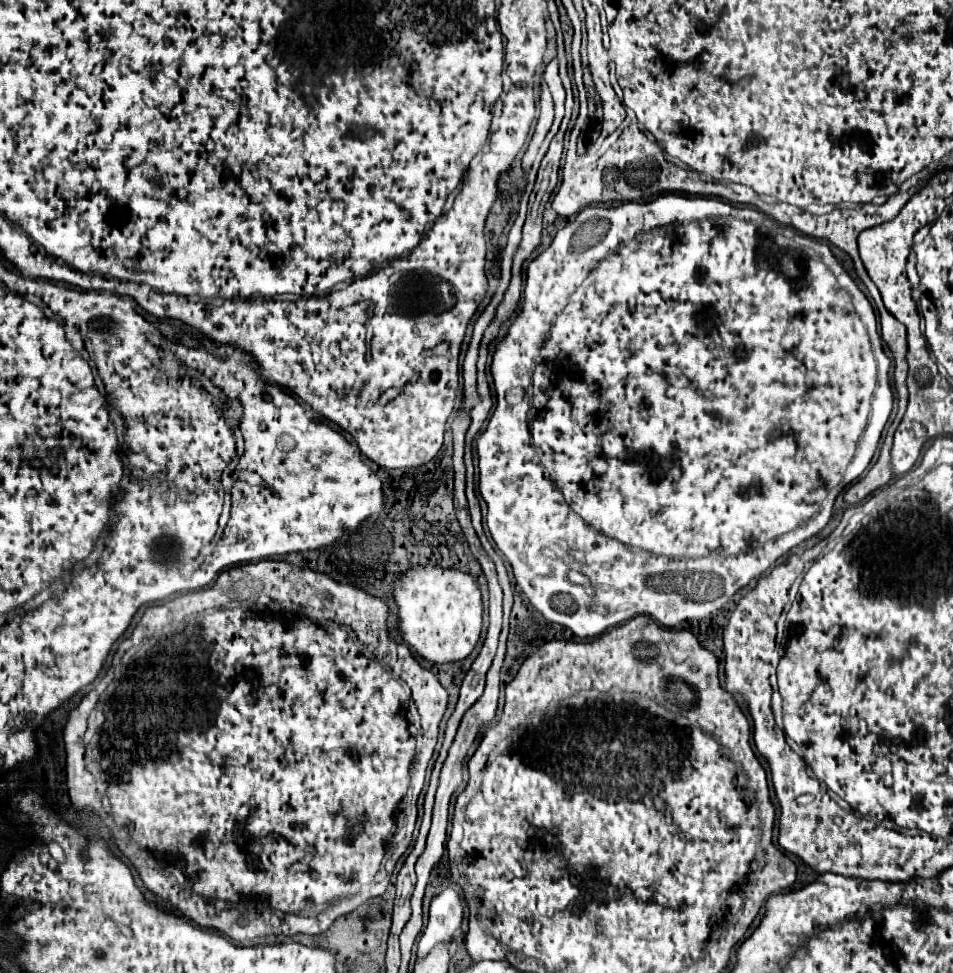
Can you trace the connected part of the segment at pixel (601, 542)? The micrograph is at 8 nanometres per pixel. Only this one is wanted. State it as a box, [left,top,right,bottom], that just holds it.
[477,194,893,638]

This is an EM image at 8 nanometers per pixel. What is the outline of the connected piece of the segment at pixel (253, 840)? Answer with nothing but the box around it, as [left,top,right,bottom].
[63,560,447,944]

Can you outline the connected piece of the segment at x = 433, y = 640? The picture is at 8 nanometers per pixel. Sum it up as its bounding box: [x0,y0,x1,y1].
[395,568,481,664]

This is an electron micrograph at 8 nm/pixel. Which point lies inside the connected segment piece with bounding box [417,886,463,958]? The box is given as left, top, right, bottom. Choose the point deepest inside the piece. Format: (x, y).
(446, 913)

